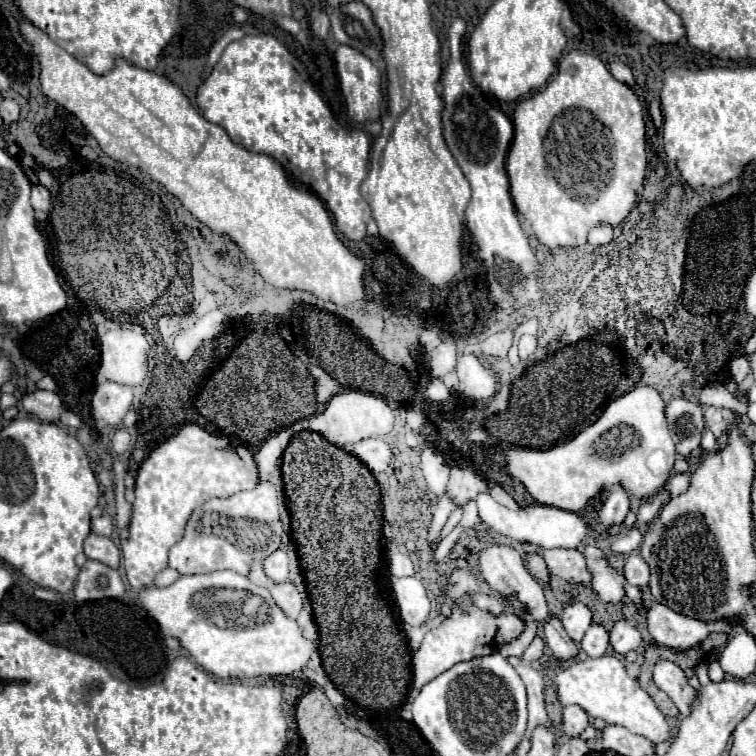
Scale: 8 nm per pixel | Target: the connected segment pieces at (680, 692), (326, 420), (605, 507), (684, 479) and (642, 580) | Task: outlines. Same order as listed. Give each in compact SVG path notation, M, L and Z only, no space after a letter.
M658 660L654 664L654 684L666 692L672 702L676 704L676 708L680 710L678 718L686 718L686 714L690 714L690 706L694 702L694 694L696 690L688 684L688 678L684 676L684 672L668 660Z
M346 390L336 394L326 410L318 416L318 432L332 444L344 448L344 450L352 450L352 446L364 438L376 438L376 436L386 436L392 428L394 428L394 410L380 398L374 394L366 394L366 392L354 392L354 390Z
M614 484L612 490L608 492L604 504L602 504L602 510L600 510L600 518L598 518L598 524L596 524L596 530L604 530L612 524L622 524L626 514L630 510L630 496L628 492L624 490L622 484Z
M674 474L674 476L670 476L670 478L666 480L664 490L670 492L670 496L678 496L678 494L686 492L686 488L688 488L688 480L690 480L688 474Z
M632 552L632 554L626 556L624 576L626 576L628 584L638 586L638 588L648 586L648 574L650 574L650 568L646 566L644 558L642 558L638 552Z

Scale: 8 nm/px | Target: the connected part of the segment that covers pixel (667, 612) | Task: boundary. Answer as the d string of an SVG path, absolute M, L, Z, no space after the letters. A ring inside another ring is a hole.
M658 602L648 608L646 624L656 644L668 646L674 650L688 650L704 642L712 632L730 634L738 626L736 620L728 620L728 618L712 620L712 622L688 618Z

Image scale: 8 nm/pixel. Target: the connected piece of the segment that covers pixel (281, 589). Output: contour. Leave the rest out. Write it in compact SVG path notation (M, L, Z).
M282 582L282 584L274 584L270 588L270 594L274 598L274 602L290 616L290 618L298 618L300 610L302 610L302 598L300 592L296 590L296 586L292 582Z

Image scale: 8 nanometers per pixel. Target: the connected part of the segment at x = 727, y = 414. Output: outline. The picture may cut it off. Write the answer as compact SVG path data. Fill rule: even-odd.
M708 406L706 412L704 412L704 420L706 420L706 426L710 428L710 432L720 438L730 422L734 420L734 410L728 410L728 408L714 408L714 406Z

